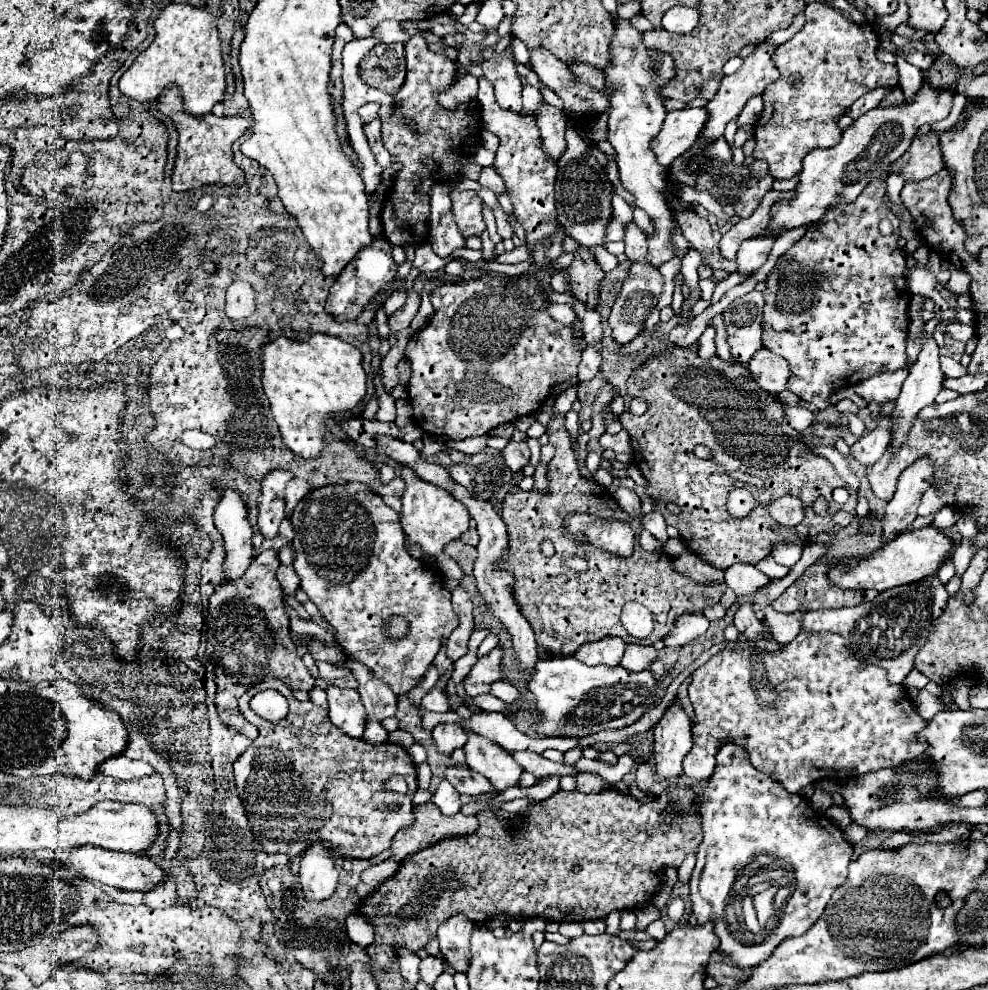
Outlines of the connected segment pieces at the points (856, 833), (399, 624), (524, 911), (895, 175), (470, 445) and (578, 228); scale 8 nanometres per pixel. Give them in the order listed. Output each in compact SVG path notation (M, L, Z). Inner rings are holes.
M850 824L846 830L844 830L844 836L846 836L846 840L850 842L850 844L858 844L864 836L866 836L866 832L864 832L864 828L860 828L858 824Z
M392 618L392 620L388 622L388 634L390 634L392 638L402 638L406 630L408 630L408 622L406 622L404 618Z
M678 782L670 784L650 802L640 802L614 788L598 794L558 790L548 800L530 802L514 826L506 826L494 812L480 812L478 818L480 828L474 834L446 838L404 858L398 872L360 902L358 914L374 926L374 942L366 946L372 964L390 970L400 960L394 944L418 952L430 938L436 938L436 928L458 912L470 922L488 922L490 918L506 914L512 920L542 918L562 924L606 918L612 910L642 908L662 890L662 872L668 866L678 868L688 854L698 852L698 844L702 842L702 816L696 810L694 786ZM572 864L580 864L582 870L574 874L570 870Z
M890 172L890 176L886 178L886 184L888 184L888 198L900 206L900 190L904 186L904 176L900 172Z
M488 434L464 438L464 440L444 440L444 448L456 448L456 450L462 450L472 456L472 454L482 452L486 448L486 442L488 442Z
M582 128L566 130L566 150L562 158L556 162L556 210L558 220L564 226L566 234L572 236L578 244L586 248L602 246L606 242L606 226L612 218L612 192L614 184L608 180L606 168L598 164L594 156L590 156L588 140L584 138Z

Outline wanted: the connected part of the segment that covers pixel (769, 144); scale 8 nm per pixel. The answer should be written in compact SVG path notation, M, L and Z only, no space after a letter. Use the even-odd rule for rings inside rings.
M812 2L806 6L806 24L804 28L780 44L772 56L774 66L780 72L780 78L766 86L762 92L764 110L754 124L754 158L766 160L770 166L770 176L776 180L790 180L802 168L802 158L814 148L830 148L840 140L838 120L846 114L850 104L858 100L862 94L876 86L898 86L898 68L894 64L884 64L876 58L876 48L880 46L877 31L871 24L859 25L844 20L832 6L826 2Z

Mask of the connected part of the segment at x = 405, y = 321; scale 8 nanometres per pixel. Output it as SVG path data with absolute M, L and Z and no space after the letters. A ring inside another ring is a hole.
M408 290L408 298L406 298L406 304L396 310L390 318L388 318L388 324L392 328L392 332L398 332L398 330L406 330L414 318L414 314L418 312L420 308L420 296L414 292L414 290Z

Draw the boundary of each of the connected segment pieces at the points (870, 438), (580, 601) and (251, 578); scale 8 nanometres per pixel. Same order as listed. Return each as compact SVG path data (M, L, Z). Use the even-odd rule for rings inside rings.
M892 402L890 404L884 404L882 408L882 420L880 424L864 434L860 440L856 440L852 446L850 446L850 454L854 460L858 460L862 466L870 466L870 464L876 464L880 458L882 458L882 452L886 452L888 448L888 440L890 440L890 422L888 422L888 414L892 410Z
M556 416L550 424L550 442L556 446L556 454L548 466L548 492L538 490L520 490L512 488L500 510L500 518L508 528L508 552L506 564L502 568L510 568L514 576L514 598L518 600L518 608L522 608L522 616L534 628L540 658L552 656L572 656L580 646L588 642L602 640L604 636L620 636L626 642L632 642L630 634L624 630L620 622L620 610L626 600L636 600L644 604L654 616L654 632L650 638L640 640L650 646L656 640L664 638L678 616L702 612L702 608L716 604L726 584L698 584L692 578L678 572L666 552L646 552L640 544L640 518L624 518L626 512L616 504L616 500L594 480L584 478L578 470L576 458L570 450L570 436L564 428L564 416ZM552 436L564 436L562 440L552 440ZM570 512L588 512L598 516L614 516L620 520L636 522L636 546L634 554L624 558L618 554L610 554L590 542L578 540L564 526L564 516ZM550 540L554 544L554 554L544 556L540 544ZM568 558L586 558L588 570L576 572L566 566Z
M274 550L260 552L248 566L246 574L238 580L224 582L210 596L210 612L206 626L206 658L214 664L216 674L216 710L220 720L234 728L242 728L242 712L238 710L238 698L254 684L270 678L282 680L288 688L310 690L314 678L304 666L296 644L290 638L288 614L284 610L282 588L276 580L278 554Z

